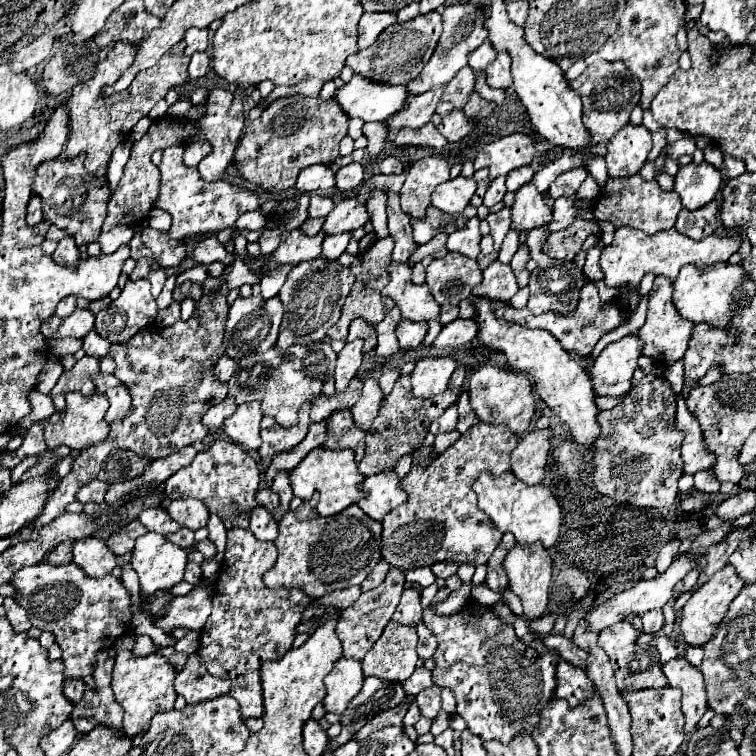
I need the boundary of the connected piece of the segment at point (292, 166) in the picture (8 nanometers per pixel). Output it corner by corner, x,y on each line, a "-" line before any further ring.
302,94
278,98
260,118
246,124
234,154
236,170
242,178
266,192
284,192
294,186
300,170
312,164
330,166
338,158
338,144
348,134
348,120
336,98
322,100
320,96

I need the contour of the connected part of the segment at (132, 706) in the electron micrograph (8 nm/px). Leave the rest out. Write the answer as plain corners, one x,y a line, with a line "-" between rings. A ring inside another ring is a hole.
118,650
114,672
112,672
112,690
116,694
116,702
124,708
124,732
128,736
136,736
148,730
150,720
156,712
172,710
176,692
174,692
176,672
172,664
166,662
160,654
134,656
130,650

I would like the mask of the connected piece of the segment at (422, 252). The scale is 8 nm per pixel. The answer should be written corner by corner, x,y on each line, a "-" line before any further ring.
438,234
432,238
432,242
424,244
424,246
418,246
418,250
412,254
412,258
408,260
412,266
418,264
424,256
432,256
432,258
444,258
448,254
446,250
446,234

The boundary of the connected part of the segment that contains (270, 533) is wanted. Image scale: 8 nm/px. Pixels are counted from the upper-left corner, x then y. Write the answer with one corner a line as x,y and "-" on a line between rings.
258,506
258,508
252,510
250,532
258,540
274,540
278,536
278,522
274,520
274,516
266,508

